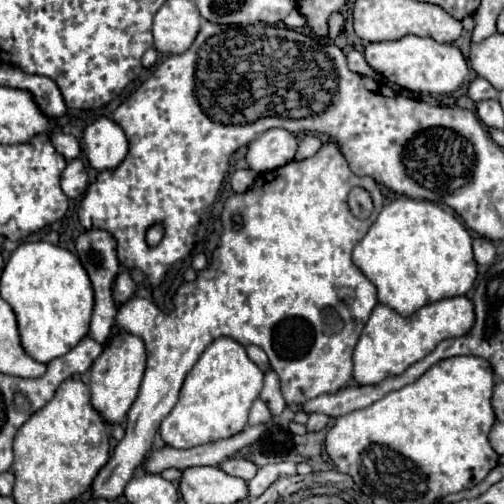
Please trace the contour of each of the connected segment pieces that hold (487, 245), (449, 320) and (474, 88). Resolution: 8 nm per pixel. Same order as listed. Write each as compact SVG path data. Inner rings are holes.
M476 238L474 240L474 258L478 264L492 264L496 256L494 244L486 238Z
M452 296L422 306L404 318L384 304L376 304L354 348L354 380L358 384L378 384L386 376L398 376L424 356L428 356L442 340L464 336L474 324L474 306L466 296Z
M476 78L476 80L472 80L472 84L468 86L468 96L478 104L478 102L482 102L482 100L496 98L498 92L496 92L496 88L494 88L488 80Z

